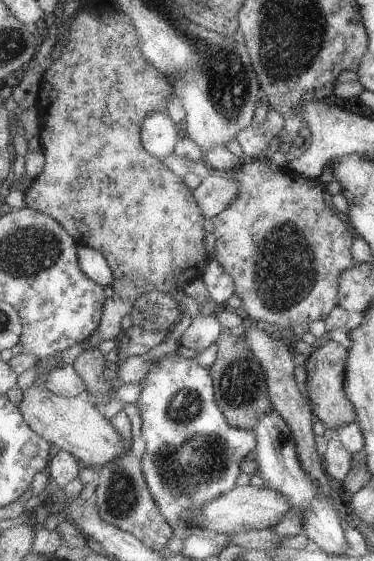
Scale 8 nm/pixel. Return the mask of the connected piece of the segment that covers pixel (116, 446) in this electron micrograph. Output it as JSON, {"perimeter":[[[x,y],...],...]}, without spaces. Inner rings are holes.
{"perimeter":[[[41,381],[35,382],[23,393],[24,398],[19,407],[27,425],[49,443],[73,453],[83,468],[89,467],[98,471],[100,467],[115,461],[123,453],[127,441],[123,441],[121,433],[115,429],[111,419],[107,419],[96,404],[83,401],[79,397],[55,395]]]}

